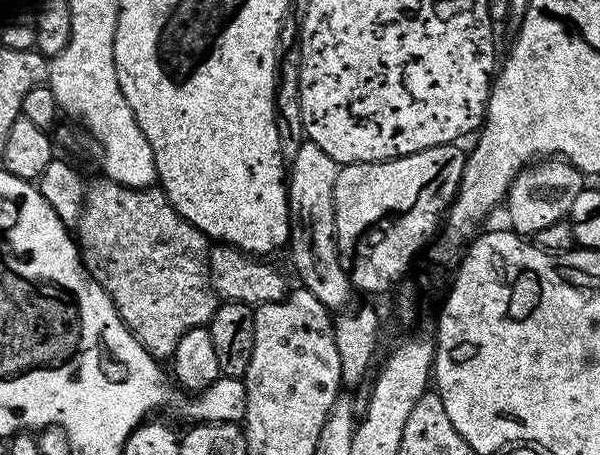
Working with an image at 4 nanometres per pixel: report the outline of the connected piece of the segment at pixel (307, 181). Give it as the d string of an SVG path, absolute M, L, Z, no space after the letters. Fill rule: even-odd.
M305 140L295 151L287 165L287 188L289 191L289 245L293 249L293 261L301 272L300 284L319 299L326 309L340 311L350 304L351 277L341 266L342 250L337 248L335 227L335 179L338 164L327 151Z

